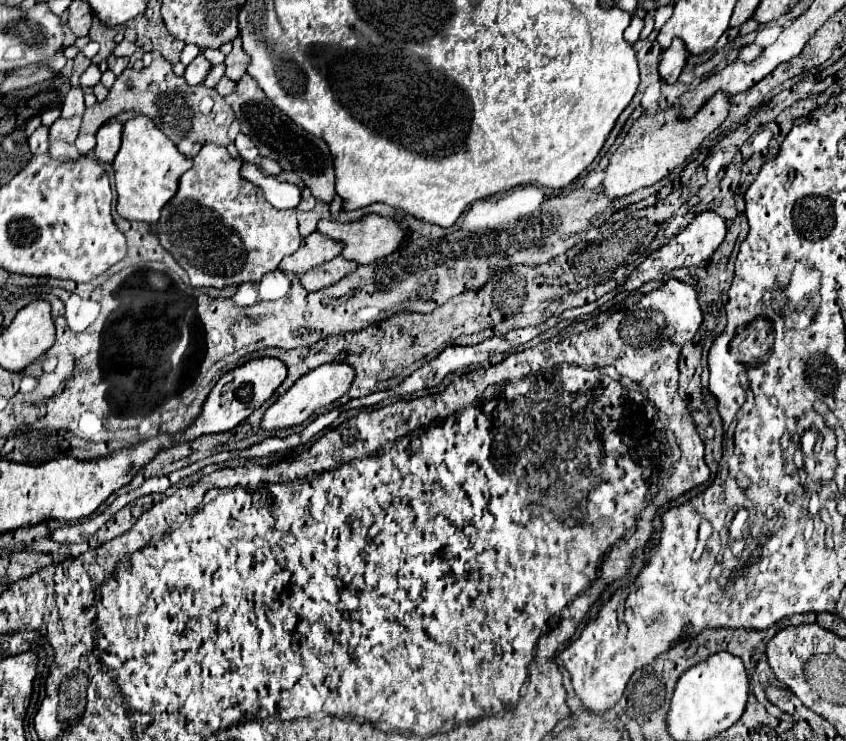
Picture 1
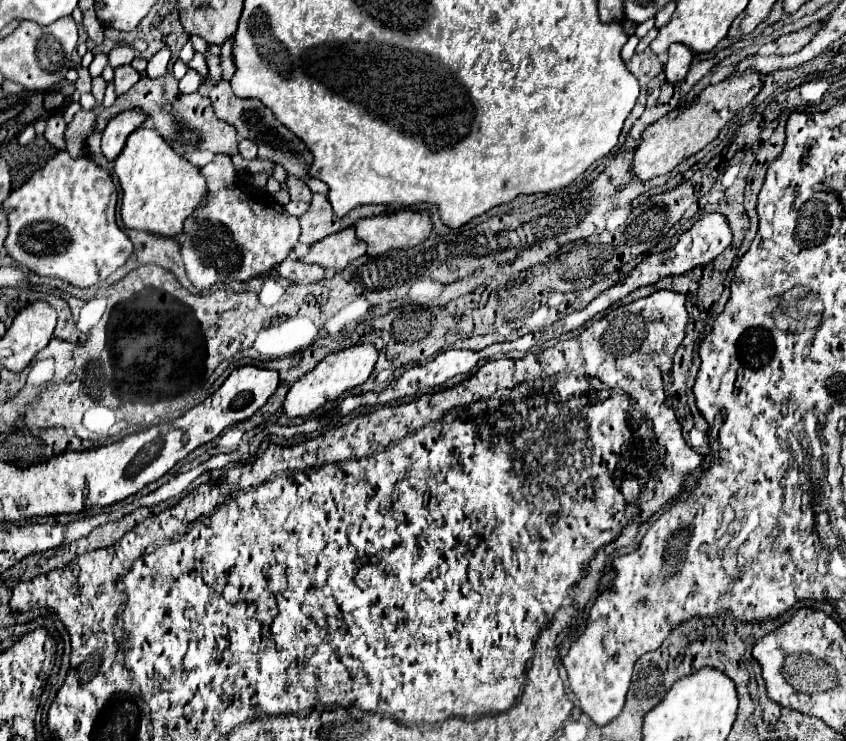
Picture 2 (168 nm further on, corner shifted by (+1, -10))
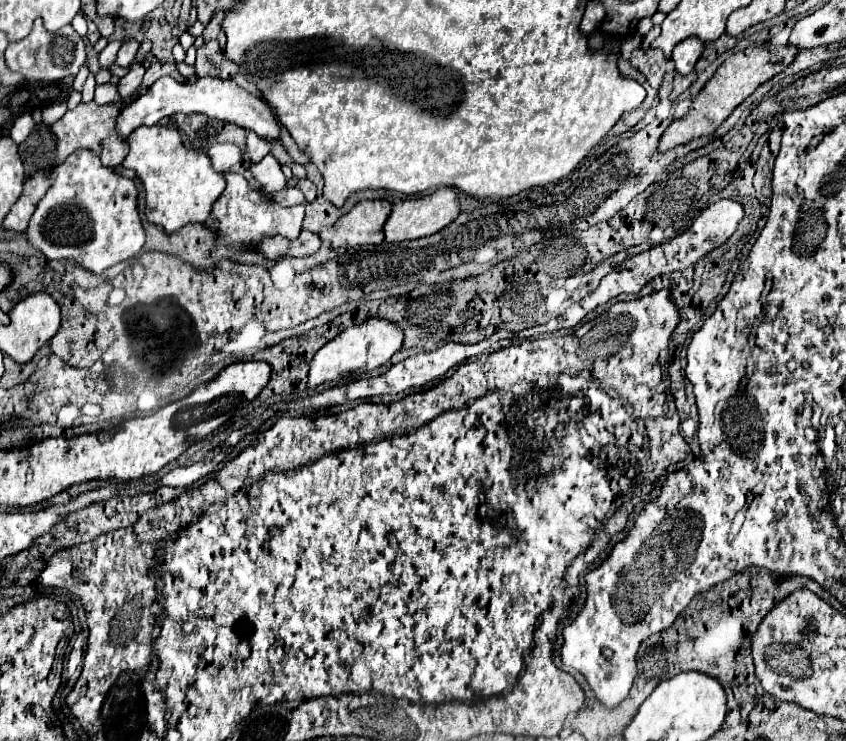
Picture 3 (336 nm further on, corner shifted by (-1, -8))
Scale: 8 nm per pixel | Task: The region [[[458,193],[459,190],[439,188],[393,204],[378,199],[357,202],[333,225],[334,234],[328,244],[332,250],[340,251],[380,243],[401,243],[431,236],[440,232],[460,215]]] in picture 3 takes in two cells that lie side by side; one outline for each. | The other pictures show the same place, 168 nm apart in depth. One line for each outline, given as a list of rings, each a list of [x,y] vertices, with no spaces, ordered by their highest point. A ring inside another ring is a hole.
[[[439,188],[420,196],[399,200],[391,205],[391,211],[383,227],[383,243],[401,243],[424,238],[440,232],[459,216],[459,190]]]
[[[378,199],[357,202],[333,225],[334,234],[328,242],[331,249],[340,251],[383,243],[383,227],[391,205],[387,200]]]

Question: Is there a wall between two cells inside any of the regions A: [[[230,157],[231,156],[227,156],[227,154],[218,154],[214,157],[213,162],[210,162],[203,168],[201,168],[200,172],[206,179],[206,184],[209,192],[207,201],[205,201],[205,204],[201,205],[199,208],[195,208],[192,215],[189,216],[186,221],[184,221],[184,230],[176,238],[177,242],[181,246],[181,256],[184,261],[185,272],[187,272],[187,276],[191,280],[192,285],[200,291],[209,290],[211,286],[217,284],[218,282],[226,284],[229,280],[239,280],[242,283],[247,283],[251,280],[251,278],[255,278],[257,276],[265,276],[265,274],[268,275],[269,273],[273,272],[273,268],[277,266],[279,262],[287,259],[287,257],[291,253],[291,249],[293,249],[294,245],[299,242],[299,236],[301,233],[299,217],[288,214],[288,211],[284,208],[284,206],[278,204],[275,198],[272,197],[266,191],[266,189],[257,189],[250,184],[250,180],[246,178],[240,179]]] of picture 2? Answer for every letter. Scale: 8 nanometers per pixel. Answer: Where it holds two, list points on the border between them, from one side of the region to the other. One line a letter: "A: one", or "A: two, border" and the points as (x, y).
A: one

